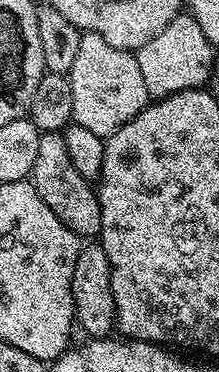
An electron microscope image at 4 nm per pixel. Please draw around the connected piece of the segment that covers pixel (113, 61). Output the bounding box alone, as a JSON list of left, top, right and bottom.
[69,32,149,139]

